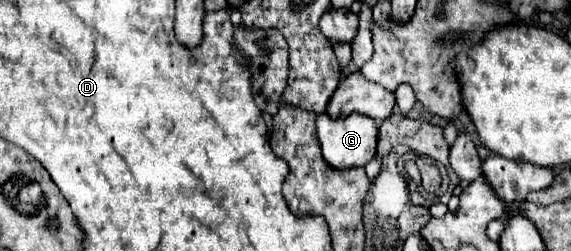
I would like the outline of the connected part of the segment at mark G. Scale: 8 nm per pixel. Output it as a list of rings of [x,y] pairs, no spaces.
[[[319,114],[315,118],[317,124],[317,136],[321,142],[321,150],[325,160],[333,166],[333,168],[353,168],[353,166],[365,166],[377,150],[377,124],[373,118],[369,116],[361,116],[361,114],[353,114],[353,116],[345,116],[341,120],[333,120],[327,114]]]

